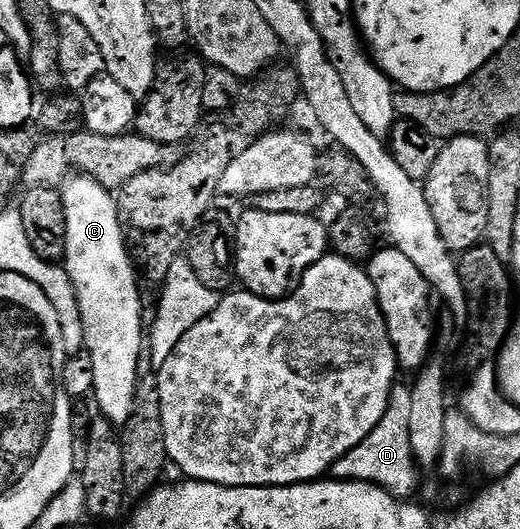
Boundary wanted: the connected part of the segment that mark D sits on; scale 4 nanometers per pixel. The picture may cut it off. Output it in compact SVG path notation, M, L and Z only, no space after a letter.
M394 384L393 394L389 400L387 411L383 419L379 419L379 427L359 443L343 459L339 459L333 464L331 473L338 481L366 481L372 485L377 485L381 489L386 489L395 497L402 499L412 498L413 492L417 489L417 473L419 466L414 461L411 436L410 436L410 416L411 416L411 395L412 391L408 384Z

